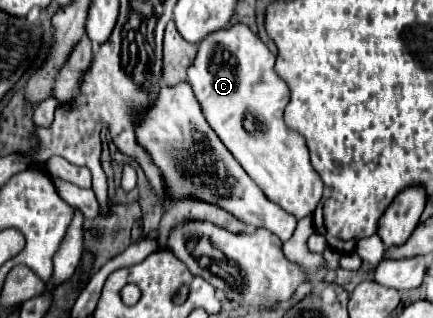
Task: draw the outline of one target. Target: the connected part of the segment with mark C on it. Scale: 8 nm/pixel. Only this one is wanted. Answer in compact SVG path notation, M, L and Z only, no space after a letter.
M236 24L232 28L218 30L200 42L198 54L192 66L188 68L188 82L196 94L196 100L202 106L202 112L210 128L218 134L222 144L226 144L226 148L240 162L246 174L262 188L268 200L282 206L286 212L294 214L300 220L312 214L316 204L320 202L322 180L310 166L310 156L308 156L304 138L284 124L282 114L284 114L286 102L290 100L290 92L284 80L276 76L274 62L276 62L276 56L266 48L266 44L248 26Z

